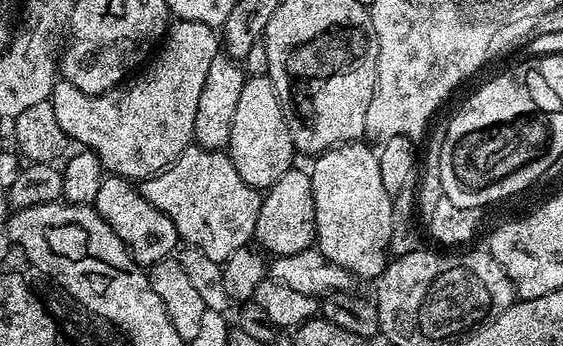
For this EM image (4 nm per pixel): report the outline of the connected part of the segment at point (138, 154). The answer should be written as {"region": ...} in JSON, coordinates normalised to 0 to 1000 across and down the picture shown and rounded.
{"region":[[[313,55],[298,78],[279,159],[231,237],[199,254],[194,266],[181,266],[178,277],[151,272],[137,249],[117,237],[99,240],[89,295],[101,335],[101,355],[131,413],[135,405],[140,422],[167,439],[192,500],[224,509],[234,526],[252,526],[265,509],[277,509],[290,488],[302,486],[304,471],[330,428],[341,425],[350,353],[350,295],[357,286],[357,260],[364,260],[371,191],[391,150],[393,116],[384,84],[357,64]]]}

